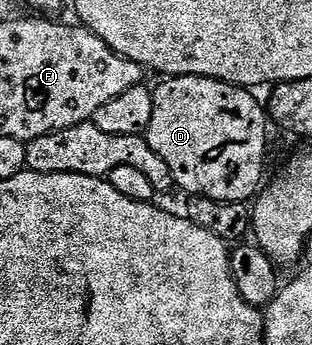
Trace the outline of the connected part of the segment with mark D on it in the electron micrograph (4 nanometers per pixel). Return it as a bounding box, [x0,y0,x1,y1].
[146,74,270,203]

